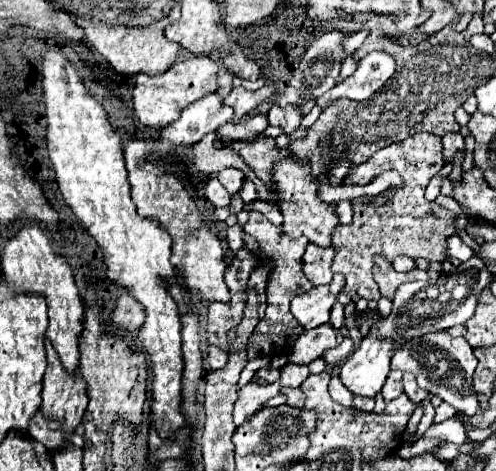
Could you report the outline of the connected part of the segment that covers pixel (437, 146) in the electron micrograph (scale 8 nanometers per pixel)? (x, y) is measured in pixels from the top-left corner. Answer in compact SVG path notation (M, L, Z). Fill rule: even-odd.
M415 133L403 141L397 141L397 143L391 143L387 147L383 147L381 151L373 153L373 157L357 167L353 167L347 177L345 177L345 185L351 185L351 183L359 183L359 185L365 185L369 183L375 175L387 171L387 169L395 169L401 173L401 179L403 179L403 193L401 195L393 195L389 197L389 201L381 207L371 207L371 205L365 205L365 201L369 197L361 197L361 199L353 199L353 221L349 225L339 225L335 231L333 231L333 247L335 247L335 257L333 257L333 273L343 273L345 275L345 287L343 291L339 293L339 303L341 305L347 305L349 301L355 301L359 297L365 297L365 299L377 299L379 295L379 289L377 289L377 283L373 279L373 257L379 255L387 261L393 261L395 257L399 255L405 255L405 257L425 257L425 259L431 259L431 261L443 261L447 257L445 253L445 239L449 235L455 233L455 213L437 205L435 201L427 201L425 199L425 187L429 185L429 181L443 169L445 165L445 159L443 159L443 145L441 145L441 137L437 135L431 135L431 133Z

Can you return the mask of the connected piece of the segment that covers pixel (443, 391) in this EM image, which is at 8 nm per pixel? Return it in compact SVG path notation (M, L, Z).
M449 331L427 333L423 339L413 339L399 345L391 357L391 369L413 373L417 377L417 385L427 389L429 393L441 397L445 403L453 405L457 411L473 417L477 413L477 397L471 391L471 377L475 371L475 355L469 343L463 337L451 337Z

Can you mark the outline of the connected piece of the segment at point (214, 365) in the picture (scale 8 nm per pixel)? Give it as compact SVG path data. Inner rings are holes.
M209 345L209 349L207 349L207 359L209 359L209 367L211 367L212 371L221 369L228 361L228 353L219 349L219 347Z

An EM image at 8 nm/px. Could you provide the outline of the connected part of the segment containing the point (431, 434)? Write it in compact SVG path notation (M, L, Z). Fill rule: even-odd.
M455 416L441 423L433 423L424 433L425 438L439 438L457 445L464 444L467 436L463 425Z

